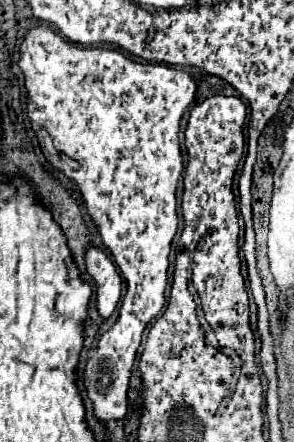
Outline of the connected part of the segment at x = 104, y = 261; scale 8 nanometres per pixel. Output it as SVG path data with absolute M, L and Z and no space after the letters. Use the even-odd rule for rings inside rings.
M90 248L86 252L86 268L88 268L88 274L96 282L98 312L102 318L108 318L120 300L122 278L114 262L100 248Z

